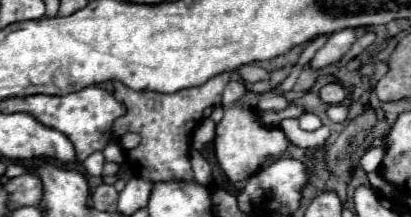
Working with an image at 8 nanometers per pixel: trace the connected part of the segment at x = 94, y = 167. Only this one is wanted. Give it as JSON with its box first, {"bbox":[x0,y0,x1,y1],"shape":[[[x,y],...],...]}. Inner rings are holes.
{"bbox":[83,151,105,175],"shape":[[[95,151],[93,155],[89,155],[89,157],[83,161],[87,173],[91,173],[91,175],[101,175],[103,163],[105,163],[105,159],[103,159],[103,153],[101,153],[101,151]]]}

